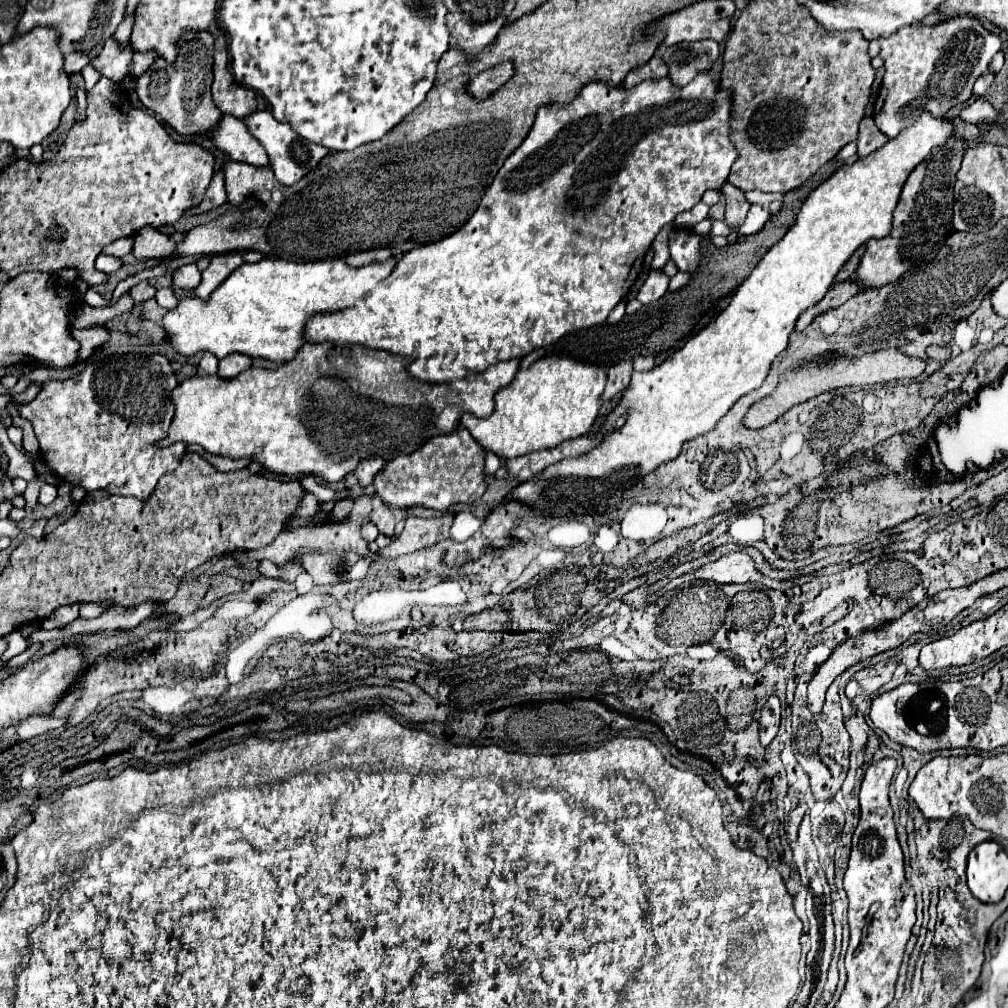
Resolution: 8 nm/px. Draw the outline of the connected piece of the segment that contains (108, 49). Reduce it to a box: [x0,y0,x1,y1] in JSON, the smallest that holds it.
[91,39,133,81]

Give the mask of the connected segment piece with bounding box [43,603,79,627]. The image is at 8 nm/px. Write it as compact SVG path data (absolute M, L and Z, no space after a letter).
M73 603L73 605L65 605L65 607L55 609L43 623L53 623L53 627L61 627L61 625L71 623L77 617L79 617L79 603Z

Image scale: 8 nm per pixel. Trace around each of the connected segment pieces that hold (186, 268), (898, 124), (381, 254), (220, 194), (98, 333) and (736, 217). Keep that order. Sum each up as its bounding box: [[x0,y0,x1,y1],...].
[[173,265,201,291],[873,17,1001,137],[347,249,391,267],[185,169,227,215],[72,325,109,361],[723,183,751,225]]

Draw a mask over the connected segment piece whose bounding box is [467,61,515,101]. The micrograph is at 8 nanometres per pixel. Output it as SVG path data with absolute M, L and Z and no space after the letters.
M503 61L483 73L479 73L475 79L469 81L467 91L469 95L473 95L475 99L487 99L489 95L495 93L495 89L499 89L505 81L509 81L513 77L513 63L511 61Z

